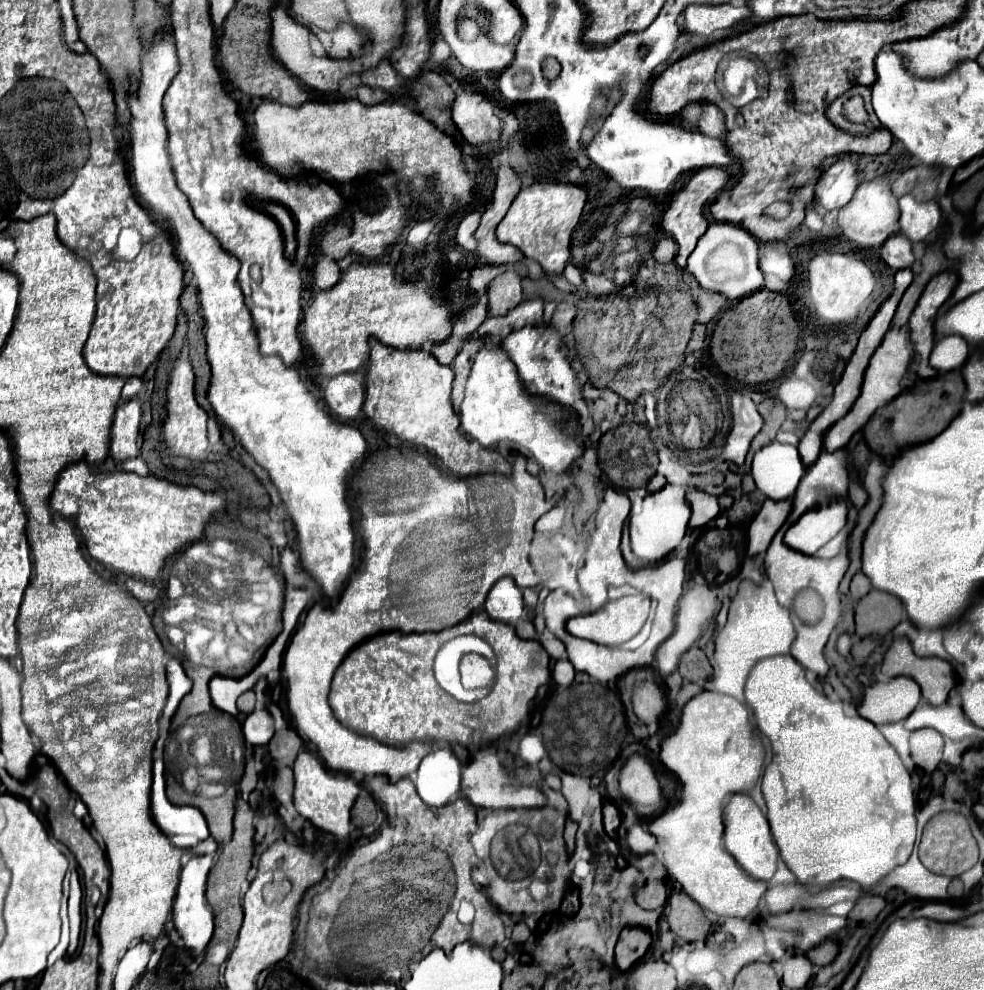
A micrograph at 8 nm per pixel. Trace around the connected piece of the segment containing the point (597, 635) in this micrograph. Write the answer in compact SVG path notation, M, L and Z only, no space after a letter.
M639 594L639 596L627 596L627 598L621 598L621 600L615 600L615 602L607 602L595 614L577 616L577 618L567 620L567 632L573 634L573 636L579 636L579 638L593 640L597 644L619 646L621 642L633 638L641 630L643 622L647 620L647 614L649 614L649 604L651 604L651 600L647 596L643 596L643 594Z

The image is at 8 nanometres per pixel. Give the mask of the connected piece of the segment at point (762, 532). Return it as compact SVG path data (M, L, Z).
M769 498L763 502L761 510L755 514L753 522L749 524L749 548L747 548L749 556L755 556L767 550L771 538L789 516L789 510L791 510L789 502L791 500L773 502Z

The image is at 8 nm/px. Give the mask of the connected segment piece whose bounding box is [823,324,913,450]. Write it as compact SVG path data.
M901 326L901 328L891 328L883 342L879 344L879 348L875 350L867 370L865 370L865 376L863 376L863 386L861 386L861 394L857 398L857 402L853 404L851 412L847 412L837 424L833 424L825 436L823 436L823 448L825 450L837 450L837 448L843 448L847 446L847 442L851 440L851 436L855 432L859 432L867 420L875 414L875 410L879 410L881 406L885 406L889 400L893 400L899 392L901 392L901 380L907 372L907 366L913 358L913 348L911 348L911 336L909 336L909 326Z

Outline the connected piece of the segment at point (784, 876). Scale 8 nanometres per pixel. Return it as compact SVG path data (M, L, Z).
M781 862L781 864L779 864L779 868L777 868L777 872L775 872L775 878L769 882L769 888L779 886L779 884L789 884L789 882L795 882L795 880L793 880L793 876L789 878L789 872L787 872L785 864Z

